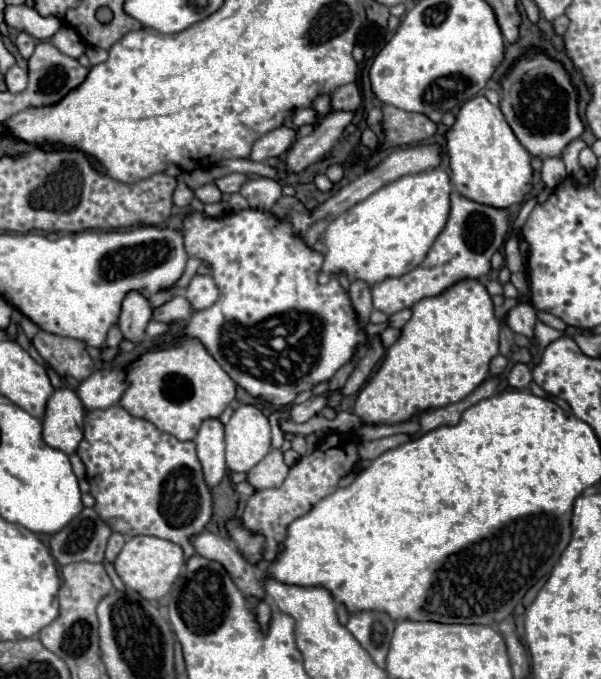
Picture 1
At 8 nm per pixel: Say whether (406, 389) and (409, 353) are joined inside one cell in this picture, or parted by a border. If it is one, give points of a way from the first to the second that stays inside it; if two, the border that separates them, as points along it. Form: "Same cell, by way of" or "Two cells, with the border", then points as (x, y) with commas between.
Same cell, by way of (418, 384)

